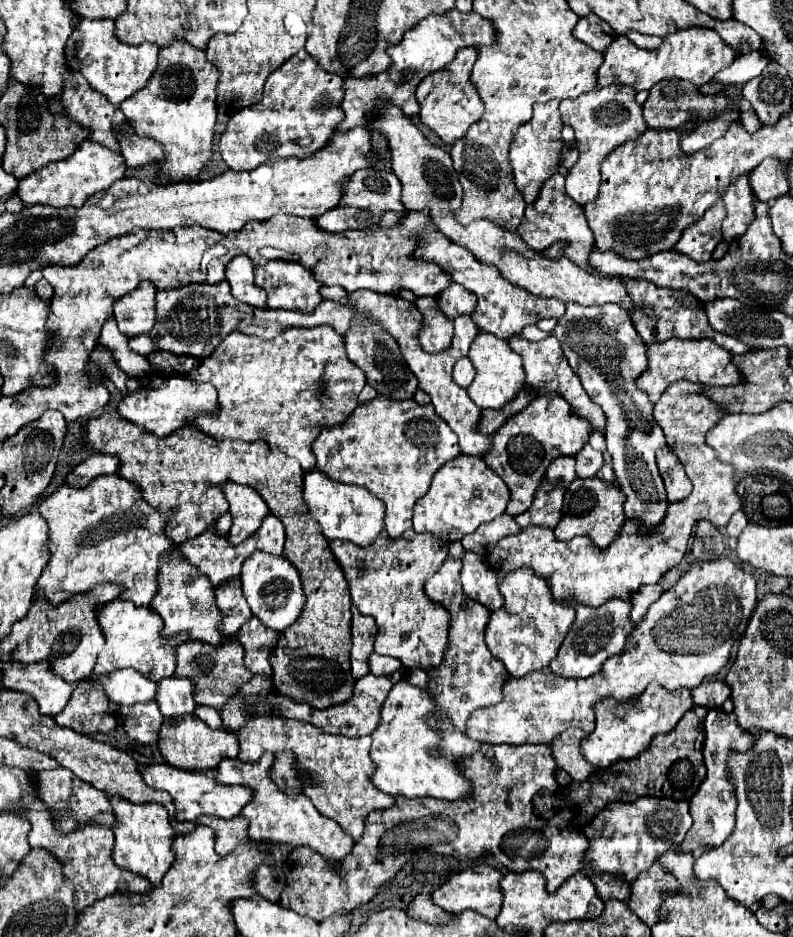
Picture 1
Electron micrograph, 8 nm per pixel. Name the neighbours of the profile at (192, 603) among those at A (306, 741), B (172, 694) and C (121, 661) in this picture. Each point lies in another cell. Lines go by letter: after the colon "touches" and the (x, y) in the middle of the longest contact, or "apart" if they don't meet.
A: apart
B: apart
C: touches (163, 625)

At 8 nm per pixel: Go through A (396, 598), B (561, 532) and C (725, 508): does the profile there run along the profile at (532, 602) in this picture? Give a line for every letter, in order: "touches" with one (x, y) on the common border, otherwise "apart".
A: apart
B: apart
C: touches (546, 583)

